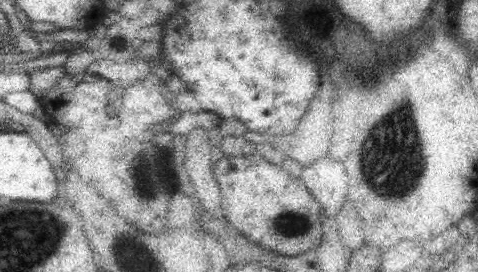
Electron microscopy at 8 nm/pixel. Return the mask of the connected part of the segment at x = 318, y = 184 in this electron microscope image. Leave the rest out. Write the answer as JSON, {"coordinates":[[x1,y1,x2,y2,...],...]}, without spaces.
{"coordinates":[[321,158,315,164,303,168,301,180,317,198,317,202,321,202,327,216,335,216,341,210,347,196,347,174,341,162]]}

